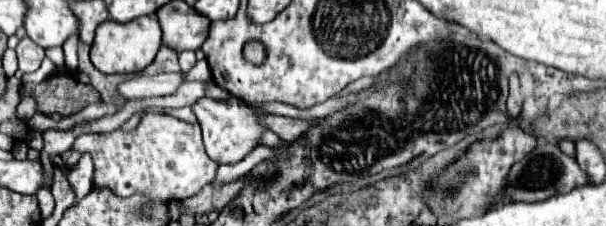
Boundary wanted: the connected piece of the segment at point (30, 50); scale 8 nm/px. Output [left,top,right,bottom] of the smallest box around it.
[16,36,44,72]

